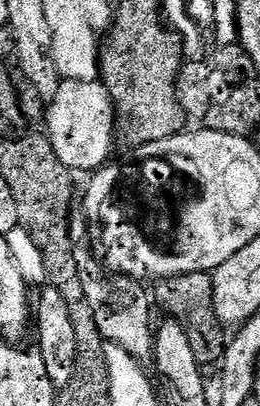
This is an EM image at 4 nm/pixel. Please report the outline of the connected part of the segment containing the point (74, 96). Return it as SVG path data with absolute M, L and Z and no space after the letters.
M72 79L62 80L55 98L46 108L45 131L50 137L50 143L53 145L58 160L73 173L79 173L79 171L93 173L105 167L110 160L108 157L113 149L113 139L115 135L117 137L117 116L107 87L100 80L93 82L73 81Z

